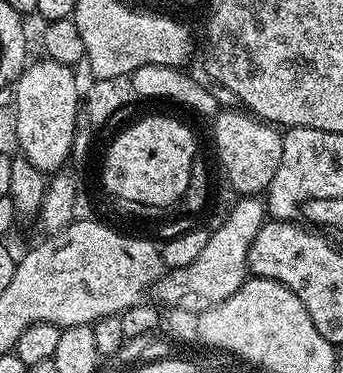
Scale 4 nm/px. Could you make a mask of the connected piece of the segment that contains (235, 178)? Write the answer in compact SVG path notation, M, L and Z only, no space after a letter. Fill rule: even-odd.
M239 107L217 111L214 117L216 125L212 128L212 140L216 143L218 165L227 170L227 187L240 192L241 197L267 193L270 182L274 182L274 173L278 162L282 162L282 142L284 137L277 125L261 120Z

